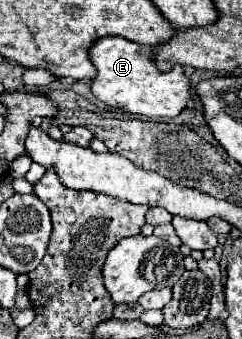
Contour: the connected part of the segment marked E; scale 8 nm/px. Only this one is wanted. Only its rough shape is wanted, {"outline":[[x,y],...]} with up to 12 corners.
{"outline":[[124,37],[90,49],[92,93],[144,117],[176,117],[192,99],[186,69],[154,67]]}

